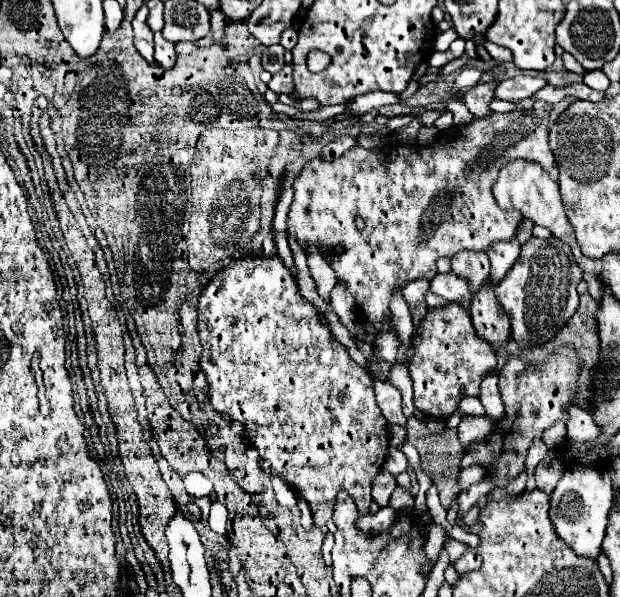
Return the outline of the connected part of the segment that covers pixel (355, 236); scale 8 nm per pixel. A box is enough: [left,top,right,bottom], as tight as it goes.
[287,102,553,330]

